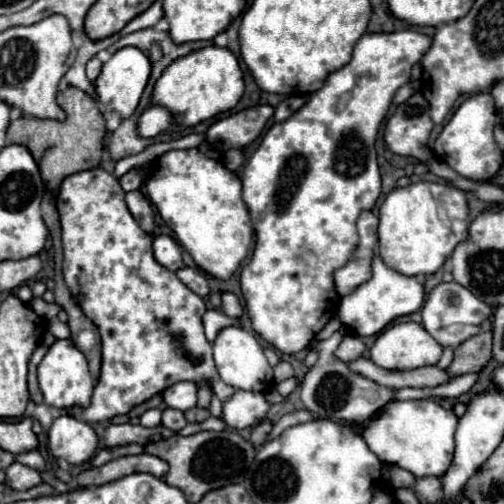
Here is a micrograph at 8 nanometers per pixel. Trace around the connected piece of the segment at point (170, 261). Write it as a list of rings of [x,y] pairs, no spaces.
[[[168,235],[154,237],[154,257],[160,265],[164,265],[170,271],[178,271],[182,267],[182,255],[178,243]]]

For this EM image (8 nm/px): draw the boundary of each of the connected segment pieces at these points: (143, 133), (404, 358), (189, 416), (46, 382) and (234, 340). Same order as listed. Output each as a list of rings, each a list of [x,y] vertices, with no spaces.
[[[148,107],[142,115],[140,115],[140,121],[138,121],[138,135],[140,137],[158,137],[160,133],[164,133],[168,127],[172,125],[172,117],[170,117],[170,111],[164,109],[164,107]]]
[[[404,321],[384,329],[370,349],[370,359],[384,369],[418,369],[436,365],[442,347],[420,323]]]
[[[194,407],[194,409],[186,411],[184,415],[186,415],[186,421],[188,421],[188,423],[202,423],[204,419],[208,419],[208,417],[210,417],[210,411],[208,411],[208,409]]]
[[[70,339],[52,343],[52,347],[48,349],[48,353],[44,355],[44,359],[38,365],[38,385],[44,395],[44,403],[50,407],[58,407],[58,409],[74,407],[74,405],[86,407],[90,403],[92,389],[94,389],[94,381],[88,373],[86,357],[82,355],[82,351],[74,347]]]
[[[226,327],[226,329],[222,329],[222,333],[218,333],[218,337],[214,341],[214,361],[216,361],[220,379],[236,389],[264,393],[270,389],[270,385],[274,381],[272,367],[268,365],[264,353],[262,353],[262,345],[258,343],[258,339],[254,335],[250,335],[242,327]]]

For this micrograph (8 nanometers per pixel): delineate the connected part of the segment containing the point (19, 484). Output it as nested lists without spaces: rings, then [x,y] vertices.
[[[14,461],[8,469],[6,469],[6,485],[10,485],[16,491],[26,491],[30,487],[36,487],[42,483],[42,477],[38,471]]]

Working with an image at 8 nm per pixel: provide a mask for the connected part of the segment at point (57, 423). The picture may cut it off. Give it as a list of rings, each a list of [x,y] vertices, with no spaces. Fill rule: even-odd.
[[[72,415],[54,419],[48,431],[48,439],[52,455],[66,459],[70,465],[82,465],[98,449],[98,437],[94,429],[88,423],[74,419]]]

